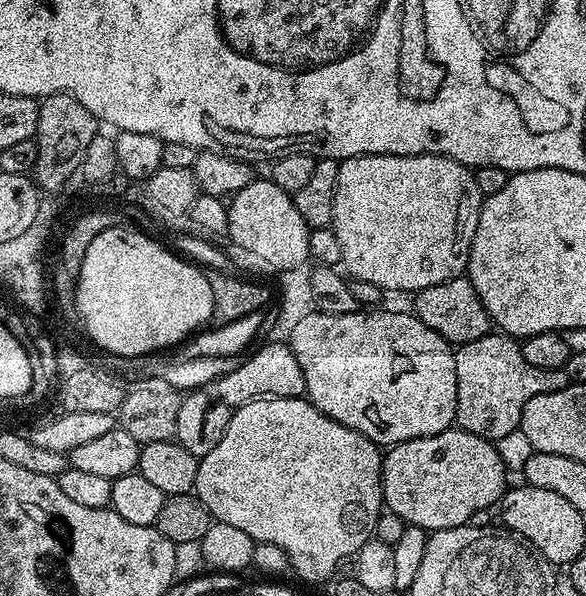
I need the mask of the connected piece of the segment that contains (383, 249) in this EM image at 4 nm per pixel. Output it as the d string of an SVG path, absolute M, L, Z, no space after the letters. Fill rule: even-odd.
M370 153L367 157L350 157L338 166L332 226L340 242L345 272L355 281L376 283L384 291L395 289L409 295L463 276L470 263L470 248L483 200L473 172L451 157L438 157L434 153L411 157Z

